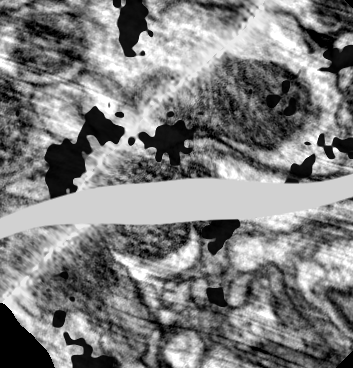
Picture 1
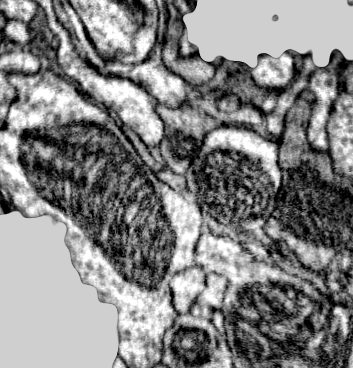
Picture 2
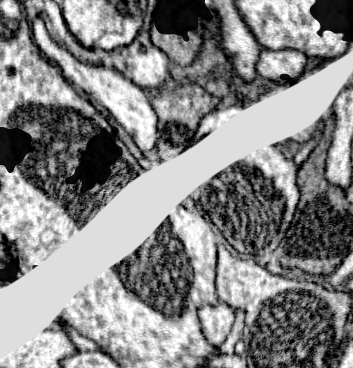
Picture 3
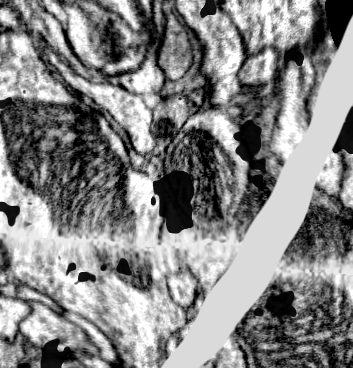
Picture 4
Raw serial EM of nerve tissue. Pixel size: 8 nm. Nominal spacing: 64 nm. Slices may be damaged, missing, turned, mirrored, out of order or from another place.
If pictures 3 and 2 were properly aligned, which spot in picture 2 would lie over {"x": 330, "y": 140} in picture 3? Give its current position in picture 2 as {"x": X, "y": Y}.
{"x": 305, "y": 117}

